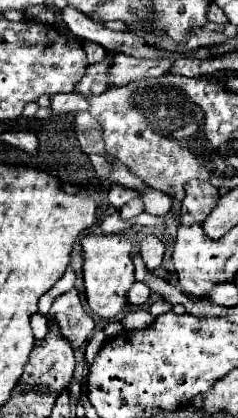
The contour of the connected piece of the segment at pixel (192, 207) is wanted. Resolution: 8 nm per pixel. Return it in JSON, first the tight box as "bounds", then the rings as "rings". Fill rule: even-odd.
{"bounds":[181,195,219,225],"rings":[[[187,195],[181,203],[181,223],[183,225],[203,223],[217,201],[219,201],[219,195],[215,195],[215,197],[209,197],[209,195],[207,197],[191,197],[191,195]]]}

